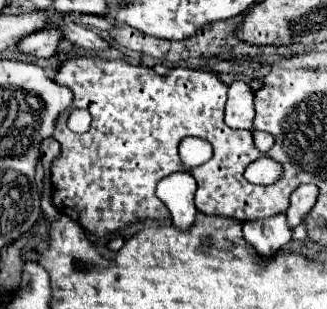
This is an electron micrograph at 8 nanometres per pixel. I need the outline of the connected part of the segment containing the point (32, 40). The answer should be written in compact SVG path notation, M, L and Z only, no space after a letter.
M47 27L47 29L41 29L29 37L25 37L21 43L19 43L19 49L23 53L33 53L37 57L53 57L57 53L57 47L59 43L63 41L63 33L61 29L57 27Z

